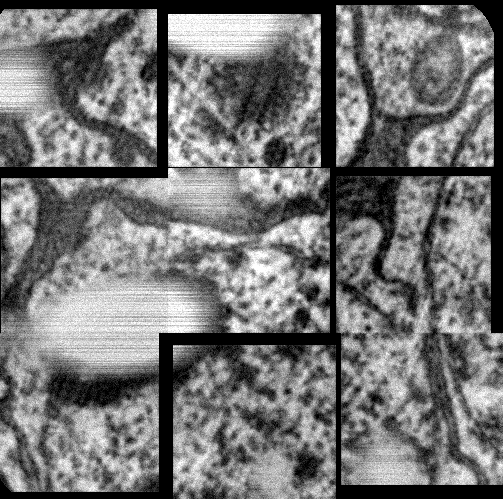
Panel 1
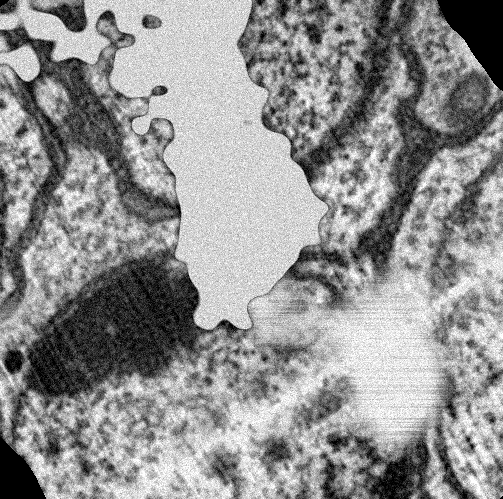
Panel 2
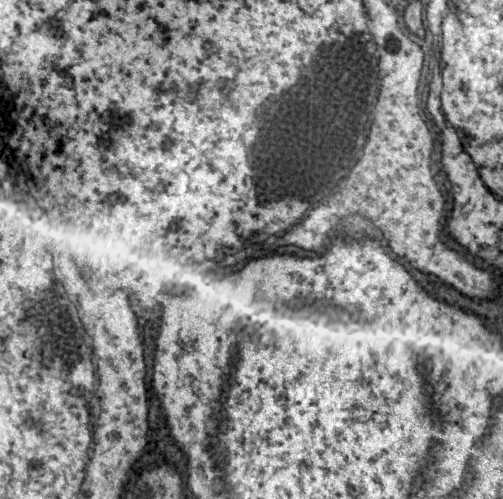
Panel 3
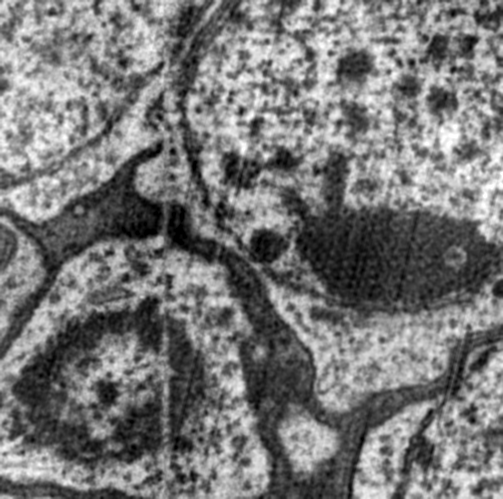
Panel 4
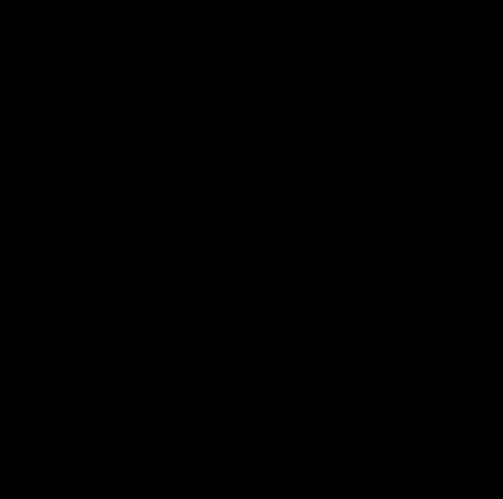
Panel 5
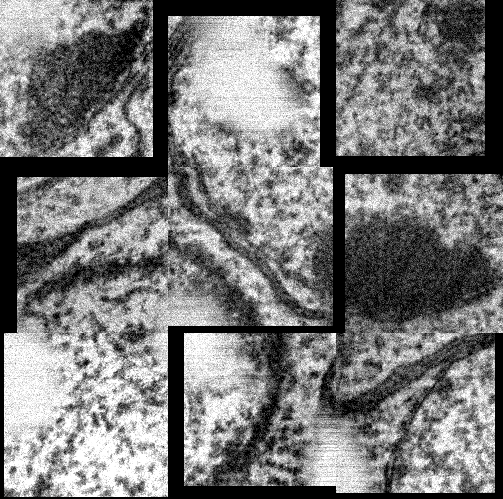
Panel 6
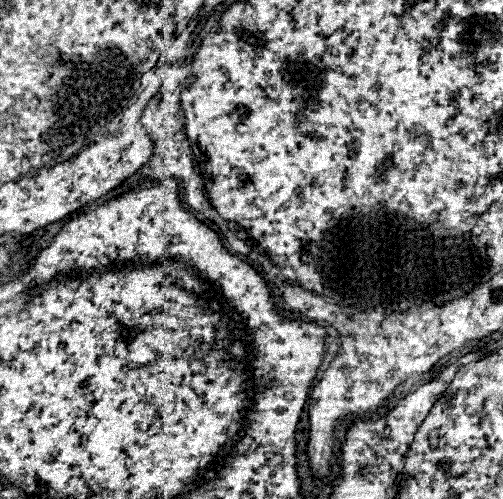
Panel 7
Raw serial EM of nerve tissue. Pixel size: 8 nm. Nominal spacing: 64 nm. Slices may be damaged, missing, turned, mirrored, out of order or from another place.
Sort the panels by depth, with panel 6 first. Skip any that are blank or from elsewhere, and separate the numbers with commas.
6, 7, 3, 2, 4, 1

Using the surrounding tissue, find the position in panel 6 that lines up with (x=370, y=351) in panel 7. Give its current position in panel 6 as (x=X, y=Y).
(x=361, y=344)

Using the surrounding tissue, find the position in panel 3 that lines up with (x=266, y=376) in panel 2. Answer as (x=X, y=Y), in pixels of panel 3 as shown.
(x=166, y=157)

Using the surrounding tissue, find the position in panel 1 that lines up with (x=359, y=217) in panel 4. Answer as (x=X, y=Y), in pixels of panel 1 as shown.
(x=200, y=358)

